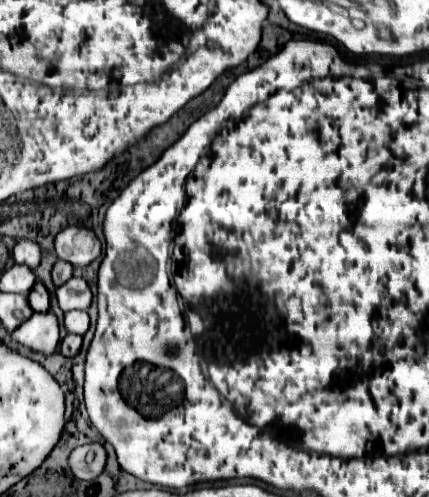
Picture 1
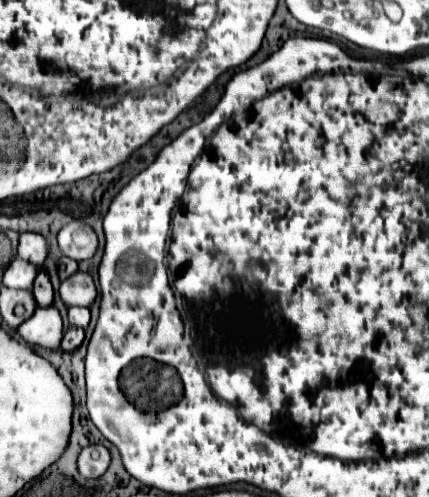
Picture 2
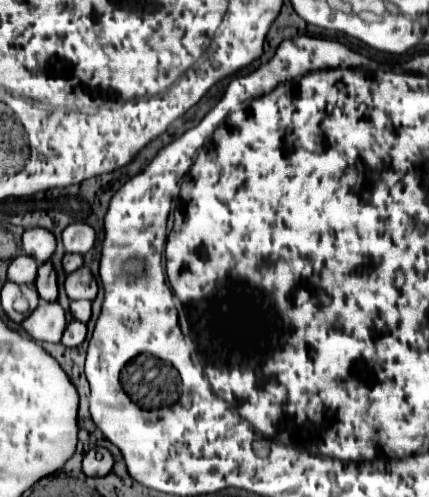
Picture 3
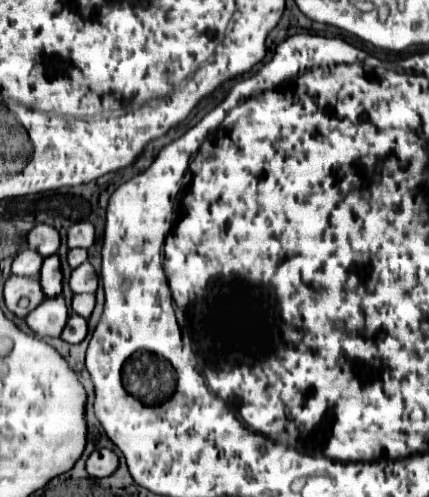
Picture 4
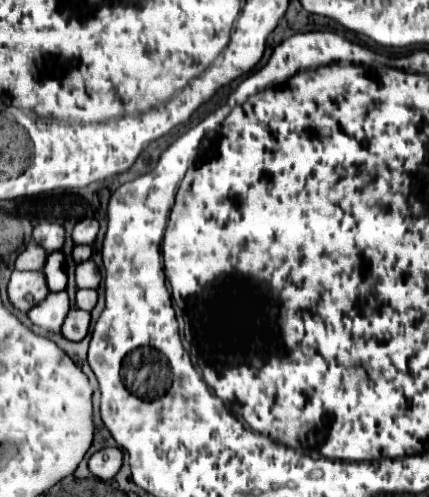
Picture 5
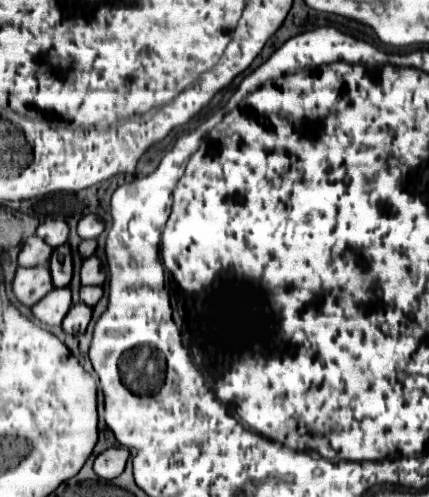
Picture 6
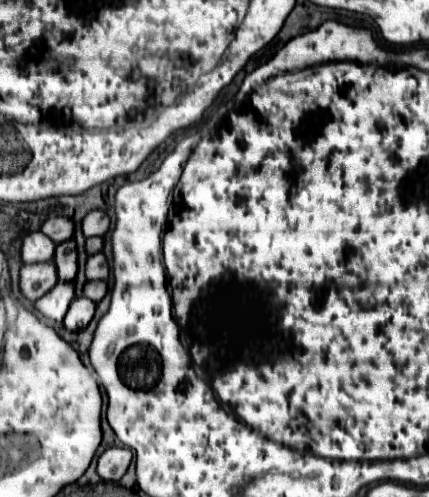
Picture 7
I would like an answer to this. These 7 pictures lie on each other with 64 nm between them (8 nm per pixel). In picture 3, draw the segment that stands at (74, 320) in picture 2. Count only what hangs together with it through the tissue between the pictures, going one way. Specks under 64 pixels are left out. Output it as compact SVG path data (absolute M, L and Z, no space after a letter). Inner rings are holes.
M72 300L70 312L72 312L72 316L76 320L88 322L90 320L90 312L92 312L92 302L90 300Z

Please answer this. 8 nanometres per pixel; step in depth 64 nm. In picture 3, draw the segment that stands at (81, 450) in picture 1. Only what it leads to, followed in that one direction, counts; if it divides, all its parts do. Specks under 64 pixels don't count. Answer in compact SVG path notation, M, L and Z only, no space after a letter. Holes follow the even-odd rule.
M102 446L86 452L84 462L82 462L82 470L86 476L106 476L106 474L110 474L112 466L114 466L112 454Z

